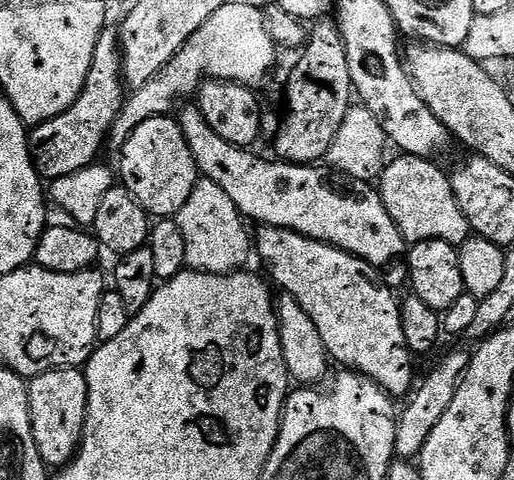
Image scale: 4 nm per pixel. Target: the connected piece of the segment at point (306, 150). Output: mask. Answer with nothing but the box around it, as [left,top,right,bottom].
[276,20,354,164]

